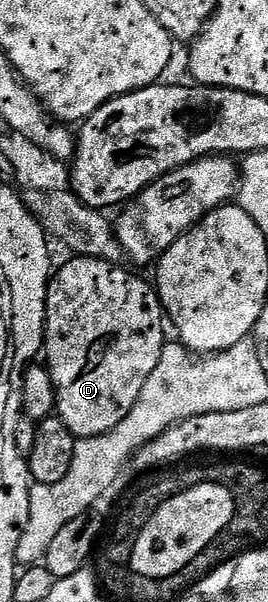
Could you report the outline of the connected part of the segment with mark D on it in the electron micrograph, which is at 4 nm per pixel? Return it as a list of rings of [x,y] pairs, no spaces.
[[[94,257],[69,259],[61,268],[59,265],[55,269],[48,281],[42,356],[48,359],[46,367],[56,391],[55,415],[78,438],[101,436],[114,430],[114,426],[130,414],[134,402],[138,402],[138,394],[142,394],[142,386],[146,386],[146,378],[154,366],[158,366],[158,358],[162,358],[166,343],[166,313],[155,287],[142,277],[127,272],[124,266]]]

